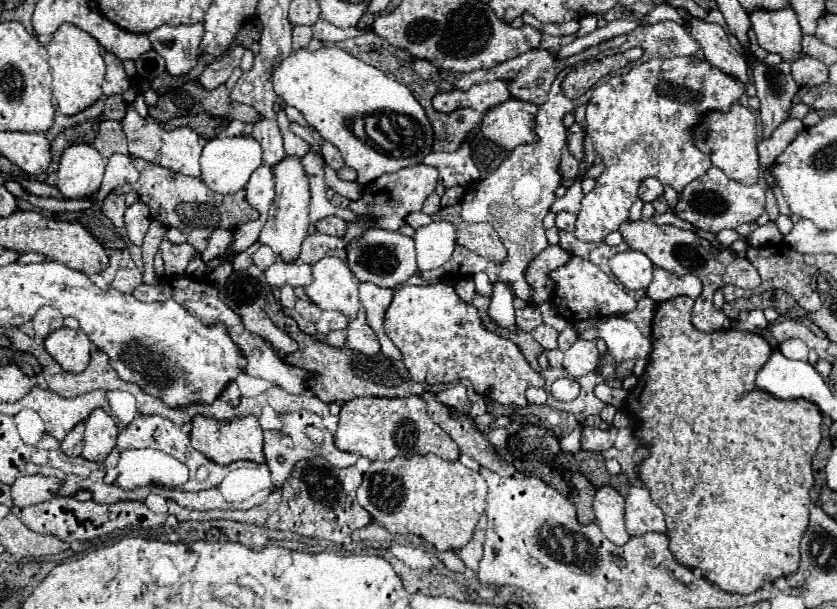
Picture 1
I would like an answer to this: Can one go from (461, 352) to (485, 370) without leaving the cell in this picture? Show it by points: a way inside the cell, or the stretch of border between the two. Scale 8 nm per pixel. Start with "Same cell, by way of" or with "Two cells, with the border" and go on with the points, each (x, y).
Same cell, by way of (470, 366)

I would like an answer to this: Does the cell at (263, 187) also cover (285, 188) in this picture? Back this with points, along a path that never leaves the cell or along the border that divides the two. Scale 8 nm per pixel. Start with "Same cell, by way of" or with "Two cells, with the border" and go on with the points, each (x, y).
Two cells, with the border (259, 227), (260, 225), (264, 224), (265, 220), (267, 220), (270, 205), (272, 204), (272, 201), (275, 197), (275, 179), (272, 173), (272, 169)

